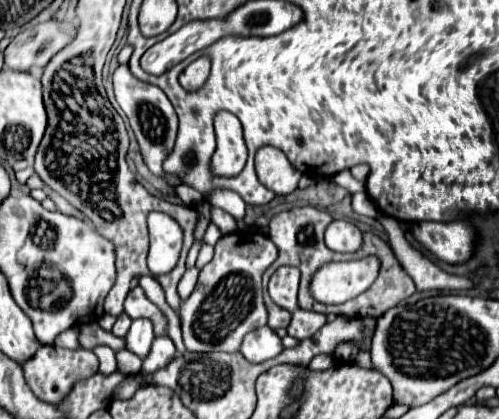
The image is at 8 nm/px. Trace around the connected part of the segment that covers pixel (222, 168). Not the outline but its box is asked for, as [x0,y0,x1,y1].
[211,112,247,176]

